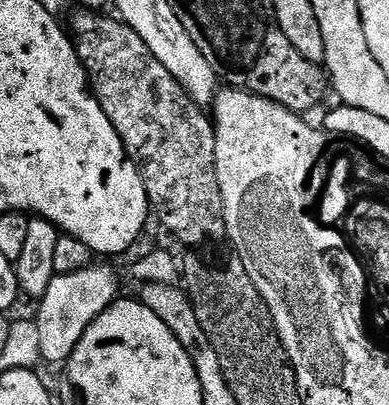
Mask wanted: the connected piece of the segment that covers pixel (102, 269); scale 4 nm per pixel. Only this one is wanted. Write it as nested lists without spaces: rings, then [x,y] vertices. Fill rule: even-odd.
[[[96,265],[70,273],[57,274],[56,277],[51,279],[51,287],[47,287],[45,294],[39,298],[38,305],[41,306],[37,309],[35,320],[39,331],[39,351],[41,352],[42,362],[58,361],[58,363],[64,363],[68,361],[69,356],[75,351],[83,331],[87,331],[87,327],[91,327],[91,323],[108,305],[112,305],[114,301],[118,300],[116,271],[109,265]]]

